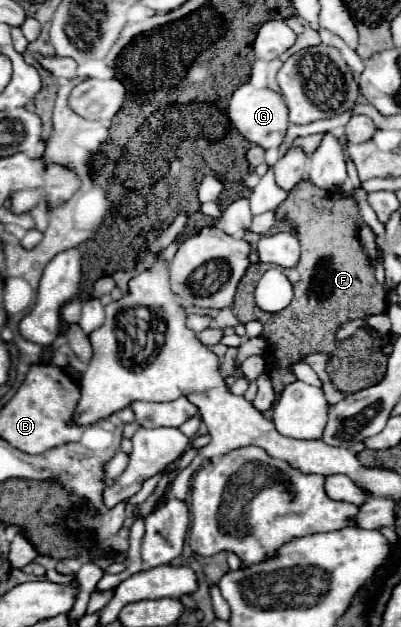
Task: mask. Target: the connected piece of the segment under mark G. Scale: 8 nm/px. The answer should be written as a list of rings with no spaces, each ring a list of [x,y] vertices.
[[[251,83],[241,85],[239,89],[235,89],[227,113],[229,113],[231,123],[239,129],[239,133],[253,145],[271,149],[271,147],[279,147],[285,139],[285,131],[289,127],[287,105],[285,105],[283,95],[279,95],[273,89],[257,89]]]

